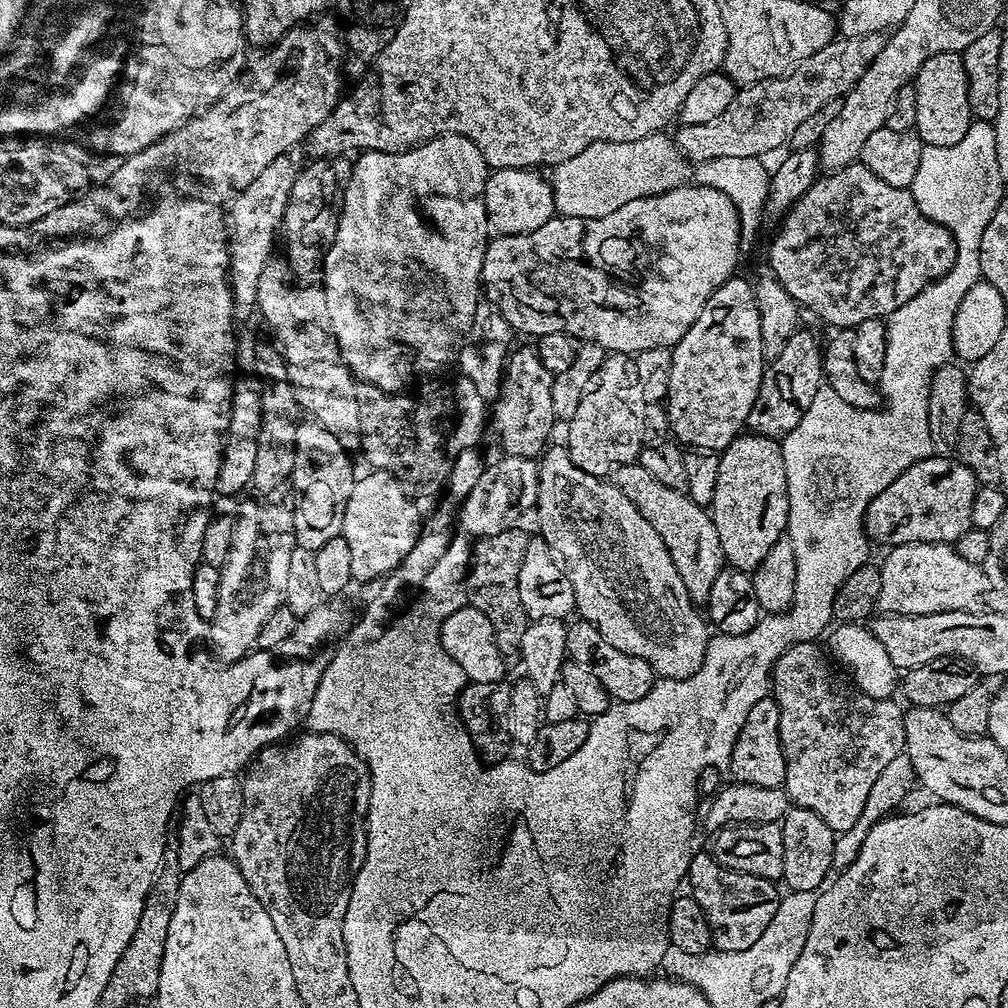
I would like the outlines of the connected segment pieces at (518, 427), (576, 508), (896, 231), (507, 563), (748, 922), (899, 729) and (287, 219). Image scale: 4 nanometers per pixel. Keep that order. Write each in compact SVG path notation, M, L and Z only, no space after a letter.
M535 347L519 348L508 357L500 395L494 401L496 428L500 431L500 444L507 455L536 458L549 447L548 435L558 423L552 393L554 373L542 366L542 358Z
M549 447L539 457L538 463L540 466L540 497L536 500L534 512L535 515L540 515L539 535L551 546L552 551L556 553L564 567L568 569L568 577L576 591L576 607L579 615L583 619L589 620L612 646L618 646L618 650L622 650L626 654L634 654L634 658L645 660L657 677L666 680L690 678L702 666L708 653L710 624L705 613L701 609L700 612L696 609L699 608L697 601L693 600L688 592L686 582L682 580L682 574L678 572L678 566L672 561L670 550L666 546L666 542L658 534L658 530L654 530L654 526L650 526L650 522L646 522L646 518L636 509L634 502L630 502L630 498L626 498L626 494L622 494L622 490L618 490L615 483L594 474L586 474L586 470L578 470L578 466L574 466L574 462L570 458L567 447Z
M861 162L847 164L846 167L839 168L837 172L821 175L812 183L810 190L806 190L806 194L802 194L802 198L798 198L798 202L784 215L784 219L780 221L775 232L776 237L768 248L768 264L772 267L769 268L771 275L775 276L778 282L782 282L782 286L786 286L786 290L796 299L801 309L812 308L814 315L821 316L828 324L833 324L831 327L836 330L855 328L856 325L867 320L891 316L893 312L906 306L906 302L910 302L910 298L917 296L927 284L933 284L934 281L942 279L956 261L956 239L952 236L951 230L943 224L926 218L926 214L918 210L918 202L914 202L909 189L890 186Z
M517 526L502 530L502 534L481 536L472 548L472 558L466 581L466 600L471 607L482 610L496 630L496 640L505 654L517 651L530 623L522 606L522 594L518 592L518 572L526 558L529 533Z
M697 851L688 863L688 874L686 877L687 887L690 889L690 895L702 906L702 910L707 914L708 920L712 923L712 934L714 944L721 952L738 950L739 952L748 952L750 946L758 942L766 934L766 930L771 928L772 919L780 905L781 889L776 889L777 885L766 878L758 878L754 874L742 874L738 870L730 870L717 862L711 854L711 851Z
M816 642L796 644L780 656L774 669L771 691L780 707L780 741L787 762L783 789L795 807L814 810L818 818L839 834L850 830L850 826L862 818L862 810L866 810L878 774L882 774L886 765L904 752L905 709L899 708L895 699L879 700L861 692L837 671L829 653L825 649L824 653L820 646Z
M327 156L305 163L290 190L280 232L282 248L284 244L283 259L287 260L288 267L292 269L292 275L297 281L315 281L323 269L324 255L336 241L338 212L334 206L341 203L342 181L347 182L352 176L352 165L353 161L348 156Z

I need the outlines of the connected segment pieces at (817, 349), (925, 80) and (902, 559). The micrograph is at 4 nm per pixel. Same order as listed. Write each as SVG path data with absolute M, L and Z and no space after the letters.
M798 330L782 348L782 354L771 357L764 370L764 380L758 390L758 398L748 415L746 425L749 433L757 436L783 438L802 422L802 414L810 410L814 394L825 383L824 353L822 340L812 332Z
M947 52L934 54L934 58L926 58L914 83L918 94L918 118L914 129L916 135L929 148L954 146L962 142L962 138L966 138L966 130L970 130L974 122L963 55L959 52Z
M903 544L887 549L888 557L879 565L882 574L882 594L879 611L893 616L921 616L939 612L975 612L986 596L984 569L974 562L966 562L950 544Z

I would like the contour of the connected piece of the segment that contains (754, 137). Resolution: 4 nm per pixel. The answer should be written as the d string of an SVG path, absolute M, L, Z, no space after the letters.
M875 32L874 34L862 34L861 36L844 36L837 38L832 43L822 46L818 54L810 54L798 66L794 66L785 76L775 76L766 78L762 82L743 85L737 91L734 102L726 106L725 112L718 118L713 118L711 122L694 122L693 124L680 124L677 132L674 132L674 139L680 148L680 153L689 161L713 160L714 158L757 158L767 157L767 152L772 152L775 148L787 145L791 141L794 130L798 130L801 122L806 122L810 114L818 114L822 106L831 100L839 100L847 96L848 91L870 70L870 62L882 54L882 50L888 41L888 32Z

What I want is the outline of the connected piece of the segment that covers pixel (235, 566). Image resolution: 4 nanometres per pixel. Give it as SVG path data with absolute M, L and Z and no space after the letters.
M248 500L240 508L232 529L228 557L220 568L220 594L214 618L206 636L211 651L221 662L243 660L256 648L256 639L266 626L266 618L284 604L286 578L290 574L290 554L298 547L294 512L280 504L259 504Z

